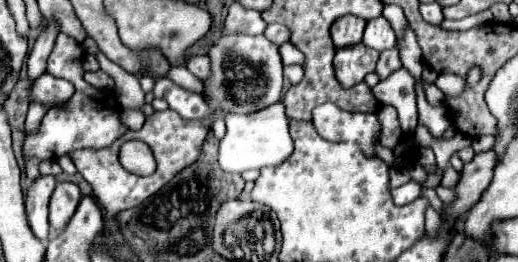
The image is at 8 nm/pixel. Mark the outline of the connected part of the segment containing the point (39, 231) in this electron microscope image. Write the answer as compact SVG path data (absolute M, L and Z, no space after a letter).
M39 176L35 182L31 182L27 190L27 198L25 198L27 216L29 216L31 230L39 240L47 240L47 234L49 234L47 208L49 208L49 198L51 198L51 192L55 190L55 184L57 180L53 176Z

